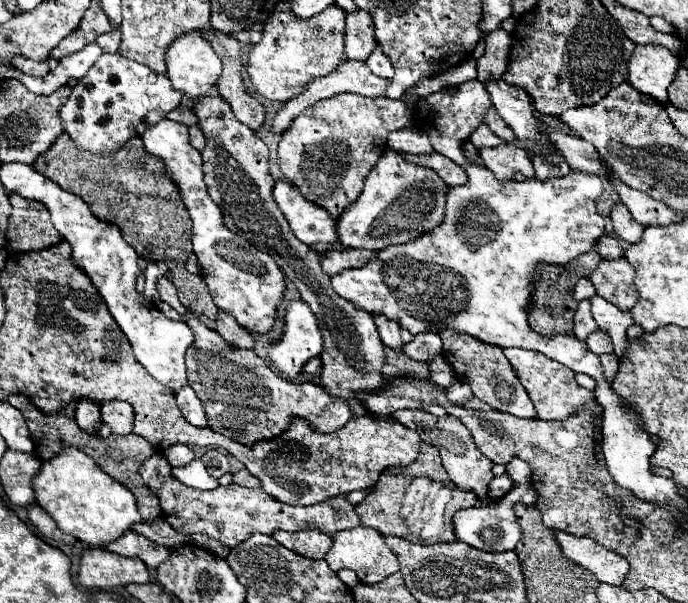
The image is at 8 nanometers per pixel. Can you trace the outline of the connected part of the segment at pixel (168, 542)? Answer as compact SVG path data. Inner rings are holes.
M162 518L162 520L156 520L156 522L152 522L152 524L140 522L140 524L134 526L134 532L144 534L148 540L152 540L152 542L156 542L156 544L162 544L162 546L168 546L168 548L188 544L188 536L176 532L164 518Z

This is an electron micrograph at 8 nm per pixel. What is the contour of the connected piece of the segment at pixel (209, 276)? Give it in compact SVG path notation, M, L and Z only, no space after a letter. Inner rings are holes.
M164 118L162 122L154 124L146 134L142 134L144 148L164 162L164 170L168 178L180 192L184 206L192 218L192 244L194 254L200 262L200 274L214 298L214 304L232 314L240 326L250 332L268 332L272 328L274 310L286 290L284 274L280 272L278 264L270 258L270 254L260 252L248 240L242 240L238 234L230 232L222 220L220 208L208 196L208 188L204 184L202 174L202 156L190 144L188 126L172 122Z

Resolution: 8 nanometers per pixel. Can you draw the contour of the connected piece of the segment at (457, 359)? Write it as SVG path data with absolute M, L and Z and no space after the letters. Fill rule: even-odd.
M450 328L442 330L440 338L444 342L444 352L442 354L444 354L446 362L452 364L458 380L472 388L476 398L484 400L494 410L508 412L508 414L514 414L514 416L520 416L520 418L536 418L534 404L528 398L526 388L520 384L516 372L512 370L510 362L506 360L502 348L480 342L478 338L472 338L468 334L462 334L462 332L456 332L456 330L450 330Z

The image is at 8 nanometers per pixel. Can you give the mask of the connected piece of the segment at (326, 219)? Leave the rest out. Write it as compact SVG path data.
M282 180L276 182L274 200L278 202L280 210L290 222L294 236L300 242L308 246L314 246L318 242L324 244L336 242L336 222L328 216L328 212L324 212L324 208L304 200L296 186Z

